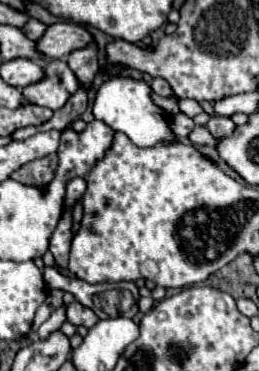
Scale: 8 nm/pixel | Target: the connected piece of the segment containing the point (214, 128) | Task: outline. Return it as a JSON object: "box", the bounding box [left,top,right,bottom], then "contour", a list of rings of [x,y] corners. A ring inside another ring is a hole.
{"box":[206,117,236,138],"contour":[[[226,117],[210,119],[206,126],[214,138],[220,138],[220,136],[230,136],[236,127],[234,122]]]}

